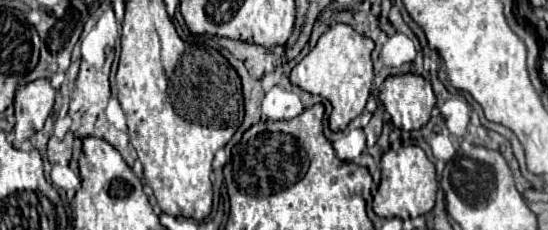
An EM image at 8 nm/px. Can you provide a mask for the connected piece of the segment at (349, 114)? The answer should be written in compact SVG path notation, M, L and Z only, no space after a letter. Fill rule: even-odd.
M335 24L319 38L315 48L293 68L291 84L311 94L319 94L333 104L333 114L329 118L331 130L345 130L347 124L363 112L374 78L371 62L373 46L375 44L371 38L361 36L349 24Z

